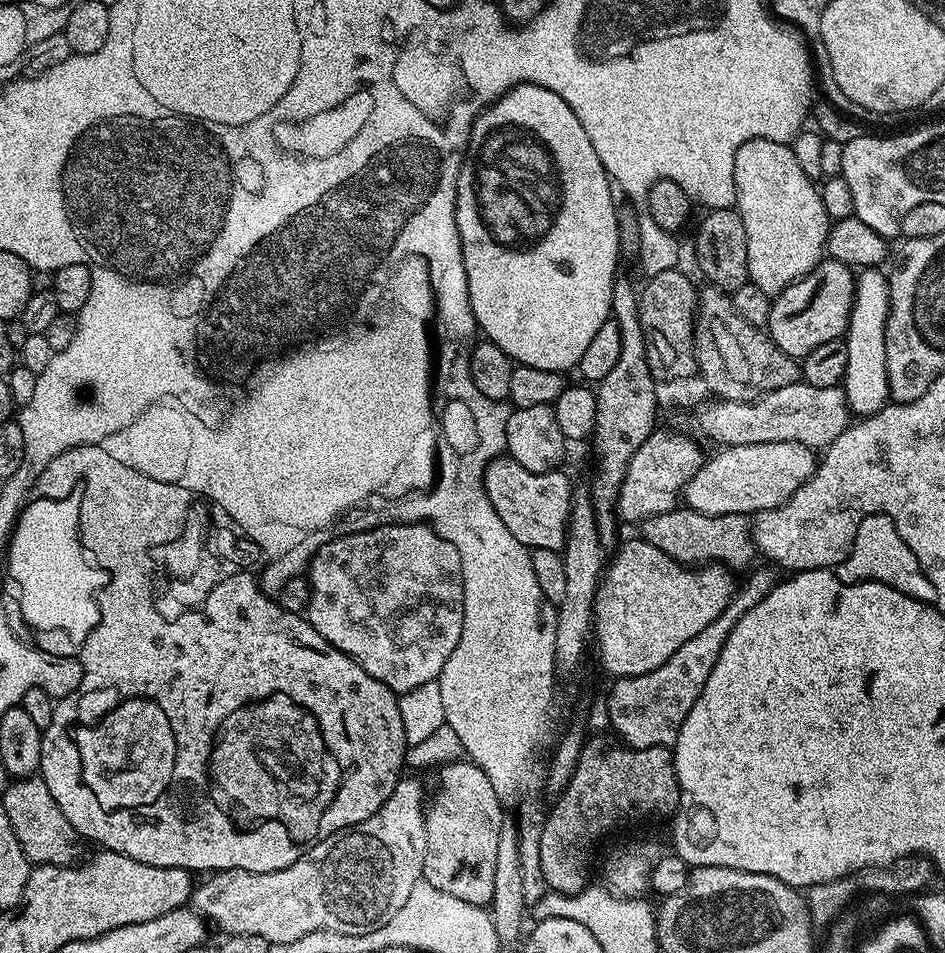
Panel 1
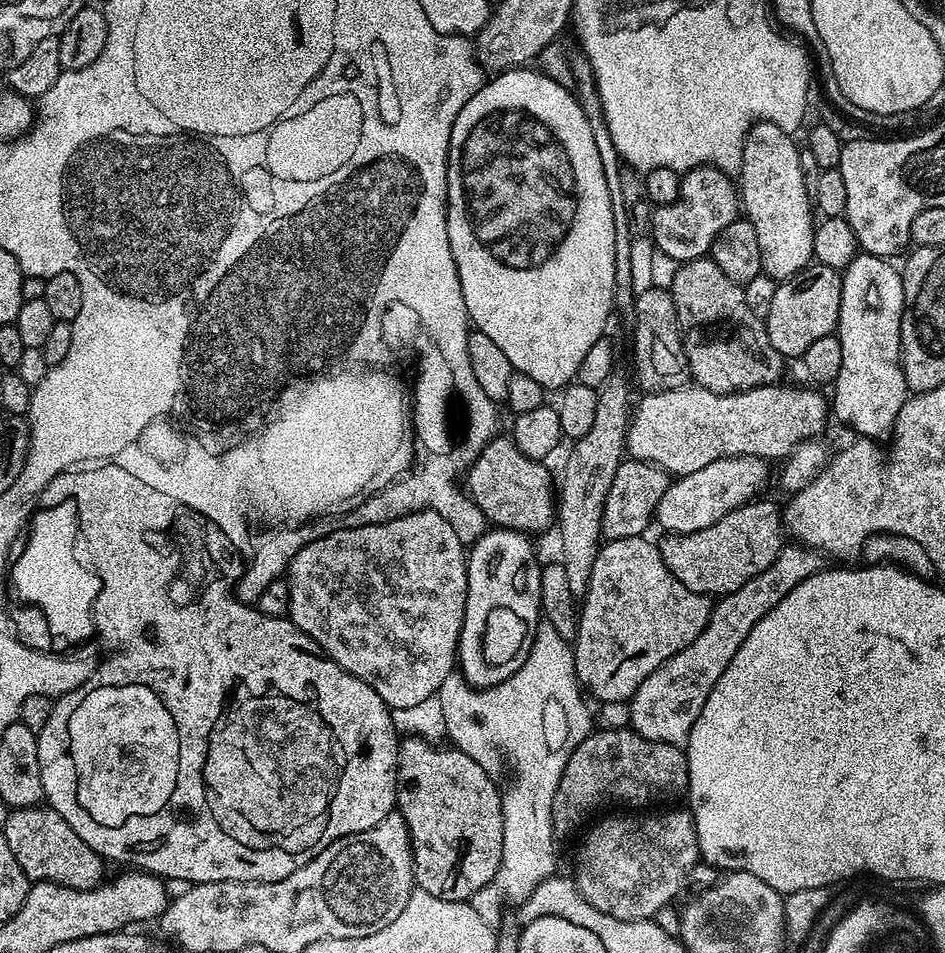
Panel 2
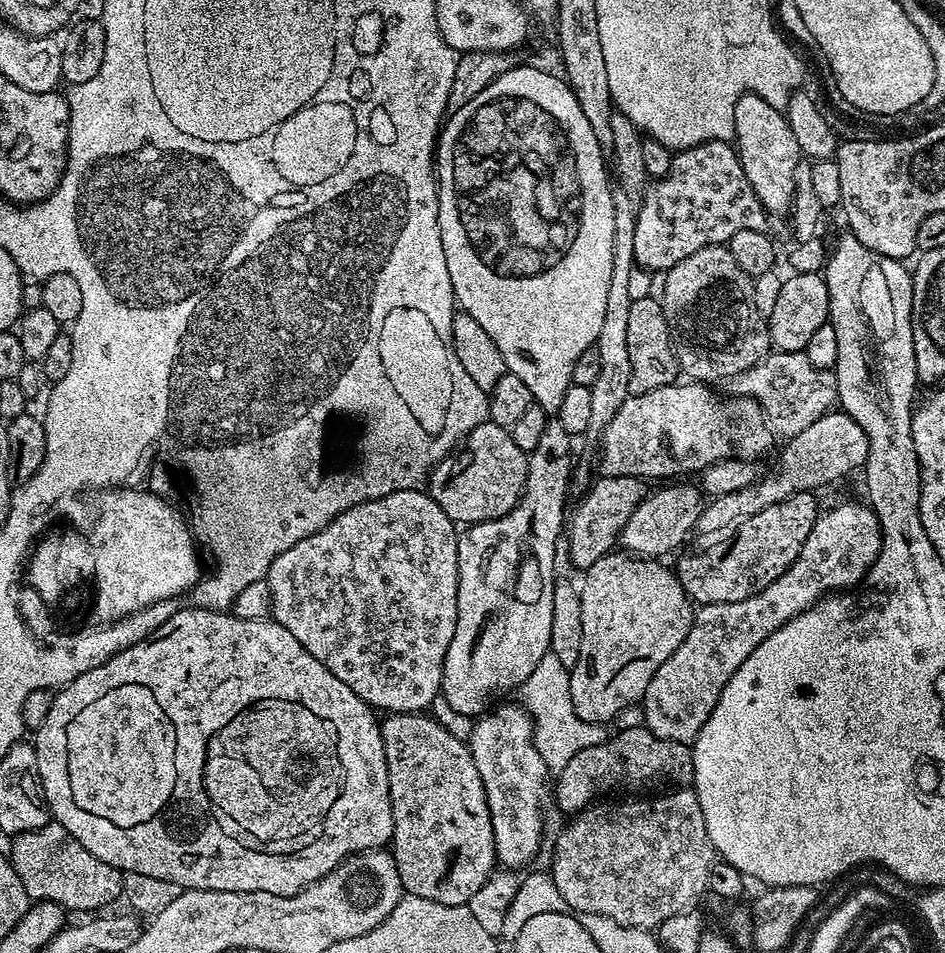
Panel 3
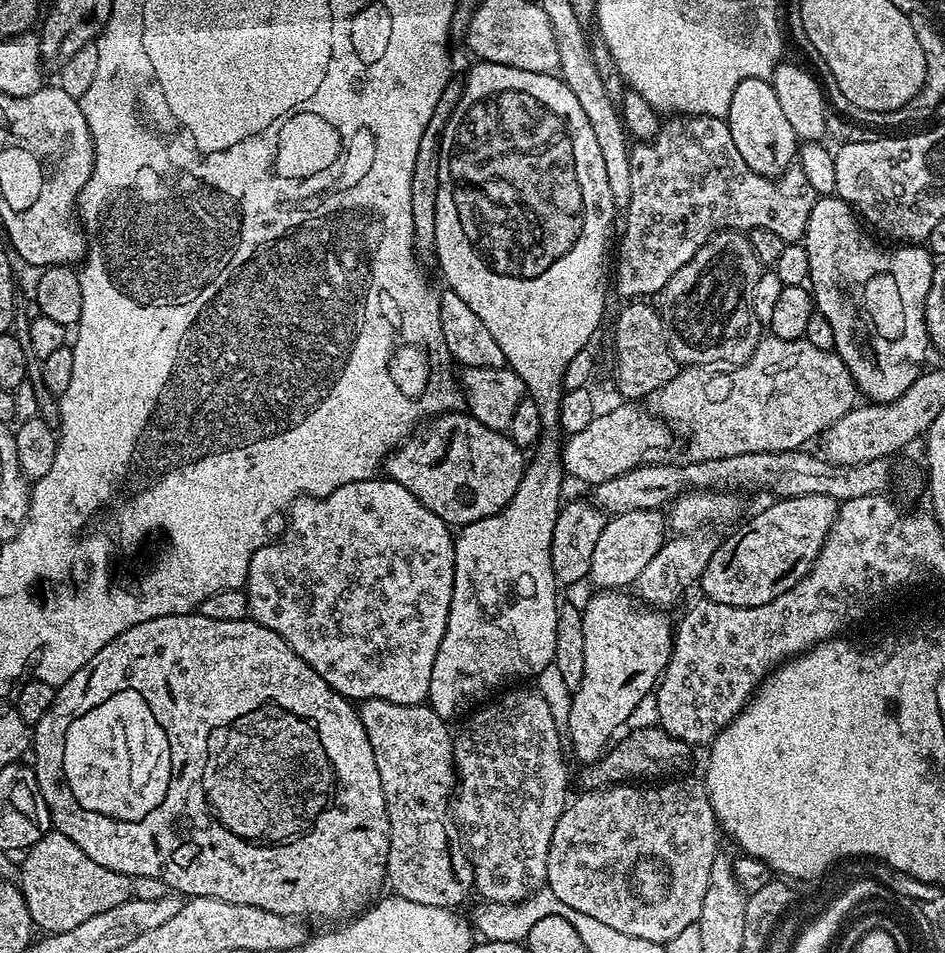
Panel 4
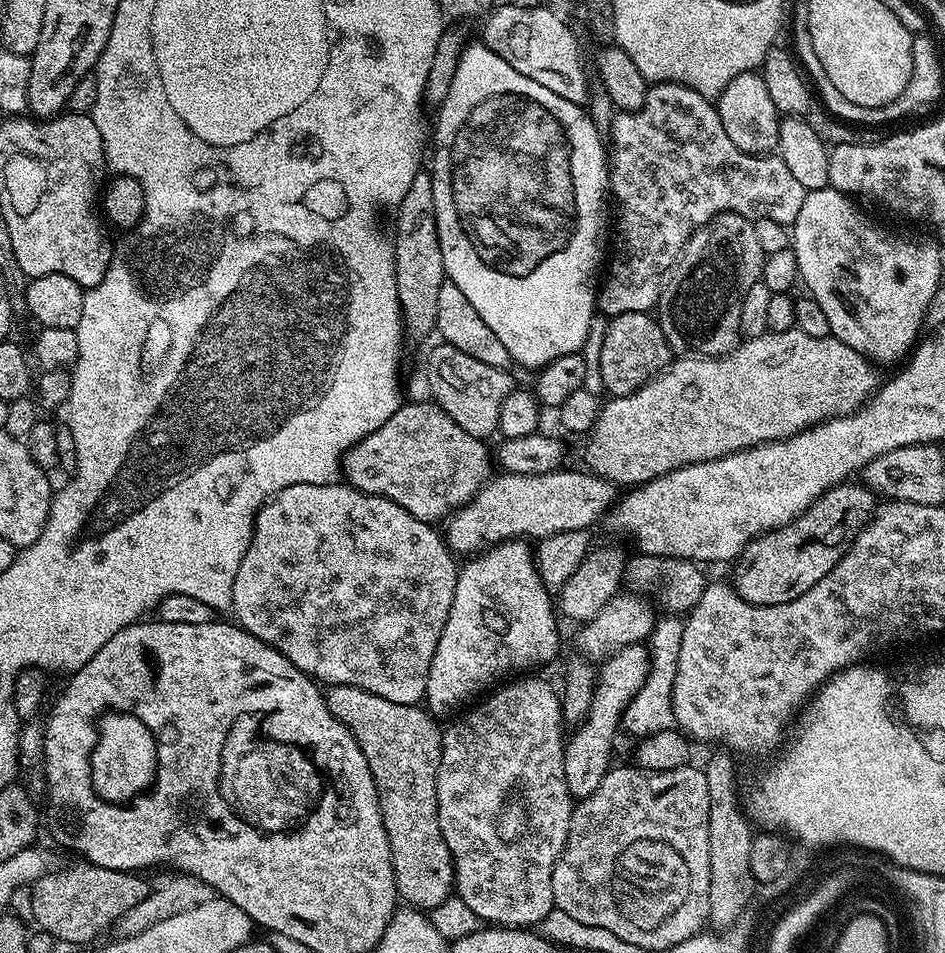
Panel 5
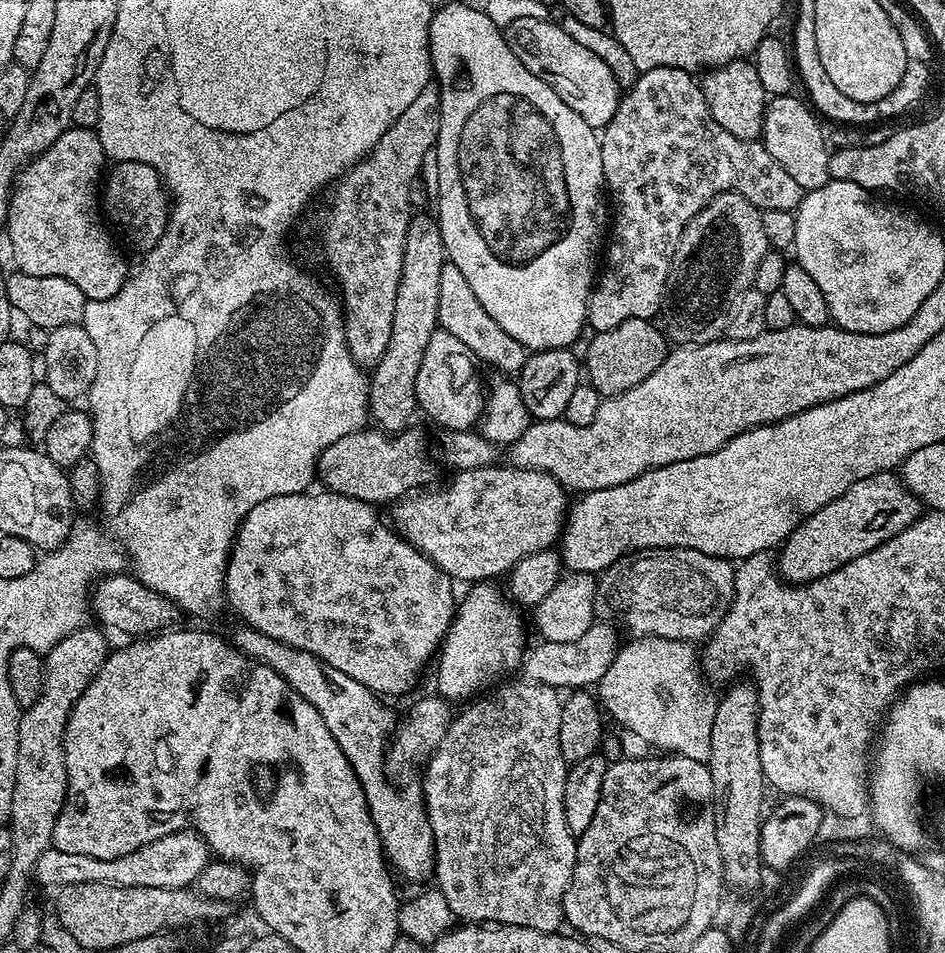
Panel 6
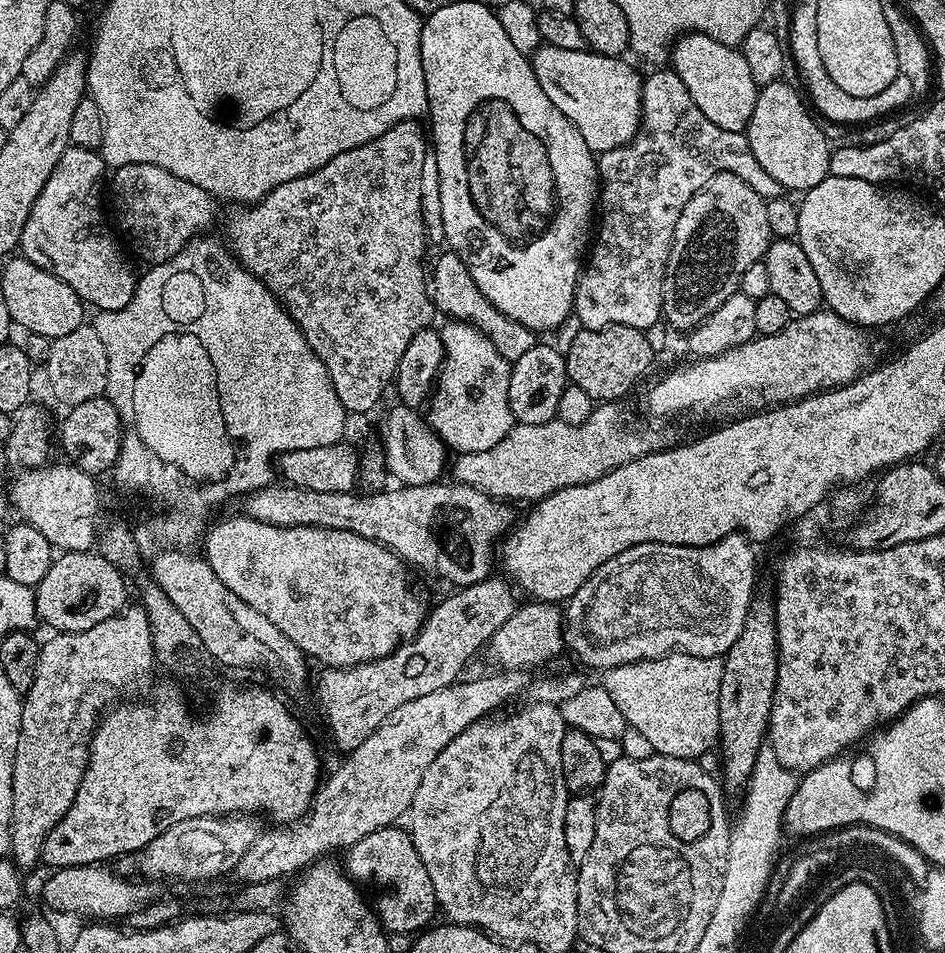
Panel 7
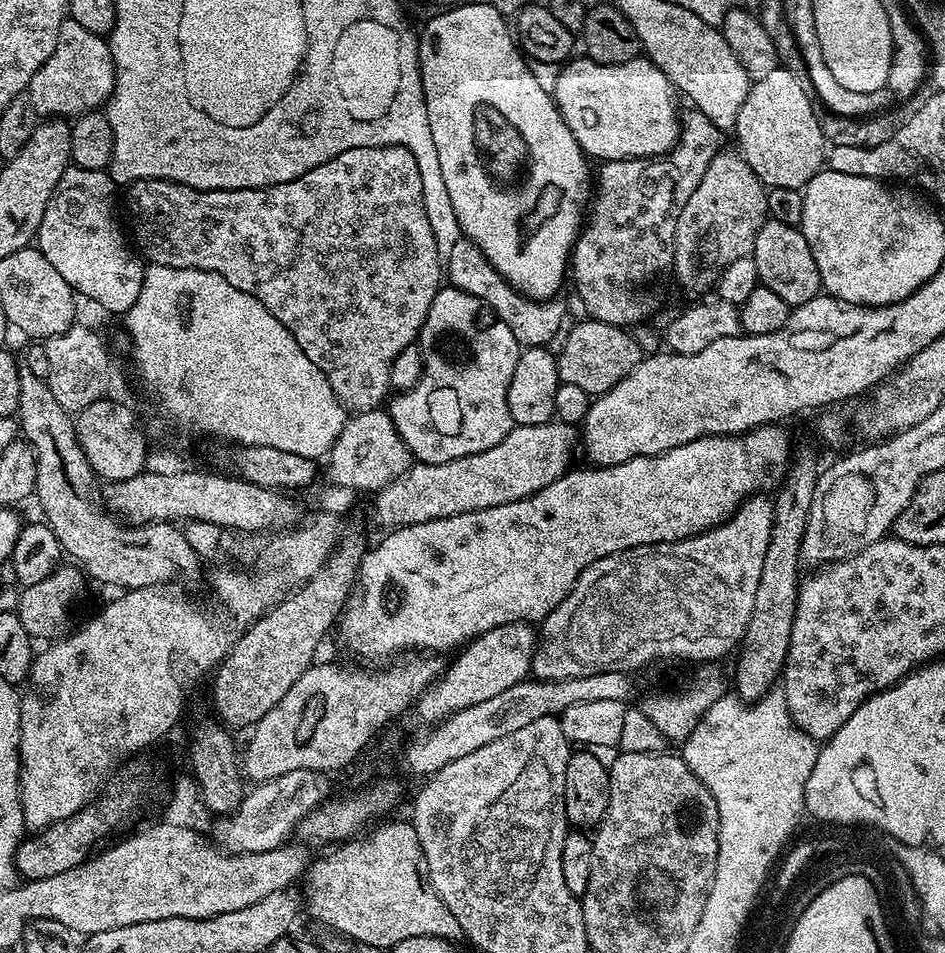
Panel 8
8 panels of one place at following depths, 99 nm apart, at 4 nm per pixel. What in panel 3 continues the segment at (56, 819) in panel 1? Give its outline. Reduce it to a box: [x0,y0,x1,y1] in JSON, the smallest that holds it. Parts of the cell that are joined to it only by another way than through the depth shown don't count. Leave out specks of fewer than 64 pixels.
[10,822,121,914]

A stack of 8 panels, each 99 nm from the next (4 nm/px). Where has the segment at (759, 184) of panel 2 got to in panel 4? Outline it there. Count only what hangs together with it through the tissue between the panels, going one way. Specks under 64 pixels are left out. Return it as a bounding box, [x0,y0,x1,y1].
[727,78,798,178]

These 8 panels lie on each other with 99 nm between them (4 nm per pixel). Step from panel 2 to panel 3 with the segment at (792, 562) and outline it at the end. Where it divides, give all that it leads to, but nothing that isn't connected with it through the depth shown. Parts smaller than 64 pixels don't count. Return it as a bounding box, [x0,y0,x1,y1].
[642,503,881,746]

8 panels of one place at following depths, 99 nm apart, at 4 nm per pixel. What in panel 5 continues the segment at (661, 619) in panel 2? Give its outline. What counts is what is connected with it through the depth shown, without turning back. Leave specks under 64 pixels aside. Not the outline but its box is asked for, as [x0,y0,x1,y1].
[564,643,649,801]

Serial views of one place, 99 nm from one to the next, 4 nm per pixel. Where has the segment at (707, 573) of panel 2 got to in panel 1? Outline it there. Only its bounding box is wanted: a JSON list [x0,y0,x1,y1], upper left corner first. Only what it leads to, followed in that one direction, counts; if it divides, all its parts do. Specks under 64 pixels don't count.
[643,506,757,569]

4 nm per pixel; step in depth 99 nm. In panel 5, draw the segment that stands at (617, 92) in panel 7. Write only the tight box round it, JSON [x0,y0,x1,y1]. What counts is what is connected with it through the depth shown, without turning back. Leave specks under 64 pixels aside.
[482,4,590,105]

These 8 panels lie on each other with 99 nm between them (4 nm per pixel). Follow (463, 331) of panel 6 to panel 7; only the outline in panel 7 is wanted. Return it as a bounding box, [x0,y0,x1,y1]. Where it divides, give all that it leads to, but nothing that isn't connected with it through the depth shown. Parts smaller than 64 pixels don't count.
[430,250,538,362]

